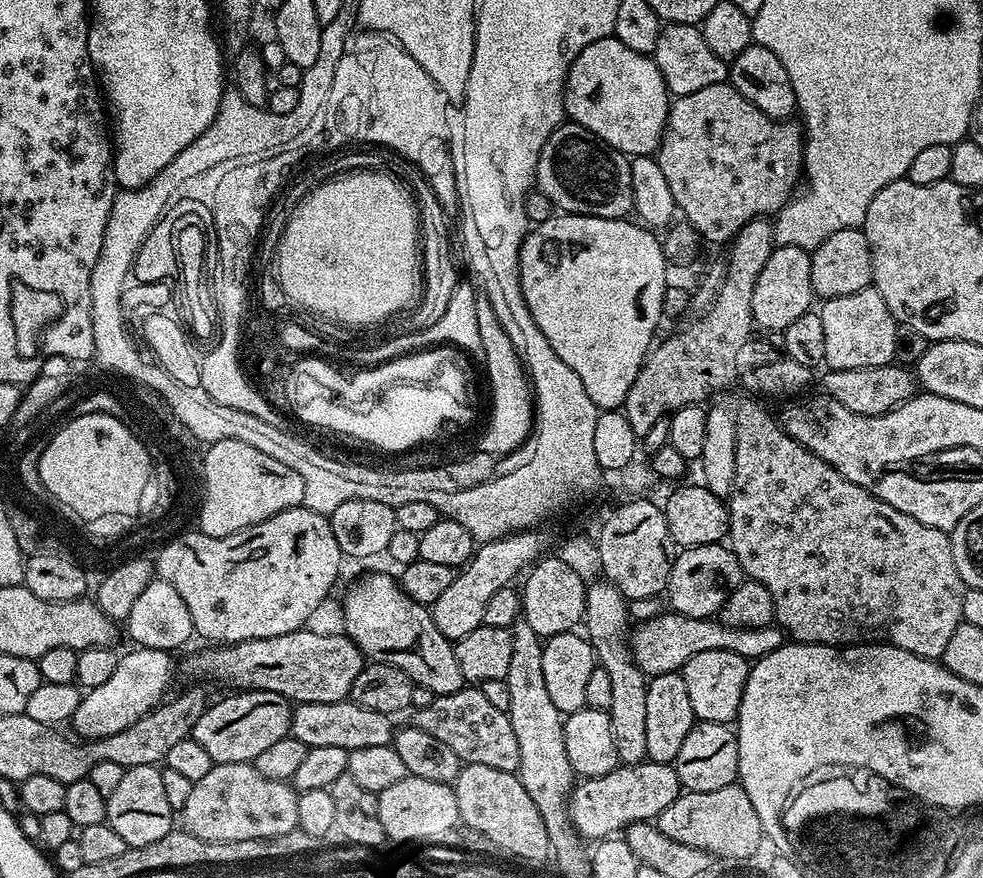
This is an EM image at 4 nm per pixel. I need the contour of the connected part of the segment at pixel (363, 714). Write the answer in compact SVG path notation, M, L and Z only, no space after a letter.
M351 698L338 702L310 702L296 704L292 708L292 726L290 734L298 742L310 748L318 746L342 746L342 750L353 752L362 750L362 746L386 746L391 744L394 735L393 717L387 712L366 710L358 706Z

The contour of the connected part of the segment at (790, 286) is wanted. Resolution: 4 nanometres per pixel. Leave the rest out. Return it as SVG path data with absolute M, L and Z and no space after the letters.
M790 246L773 247L770 258L766 258L766 266L762 266L762 274L754 282L754 298L752 299L752 318L757 329L764 328L765 333L783 331L790 322L802 318L813 307L814 293L809 249Z

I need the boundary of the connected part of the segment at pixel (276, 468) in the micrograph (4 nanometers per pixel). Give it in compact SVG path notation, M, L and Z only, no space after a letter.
M219 440L207 445L203 453L203 493L198 504L200 512L199 531L205 532L210 538L222 538L242 530L246 526L254 526L266 518L274 518L287 508L299 508L303 505L302 478L286 462L278 462L278 458L270 458L270 454L262 454L262 450L254 450L247 442L237 440Z

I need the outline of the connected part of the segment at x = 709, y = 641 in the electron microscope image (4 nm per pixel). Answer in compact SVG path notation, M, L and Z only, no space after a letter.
M665 610L661 616L652 616L630 632L630 651L632 659L642 669L645 677L651 678L667 672L680 672L694 654L703 654L706 650L730 650L742 654L750 662L761 660L766 654L778 650L786 642L786 633L779 626L764 628L739 628L728 626L719 618L690 618Z

